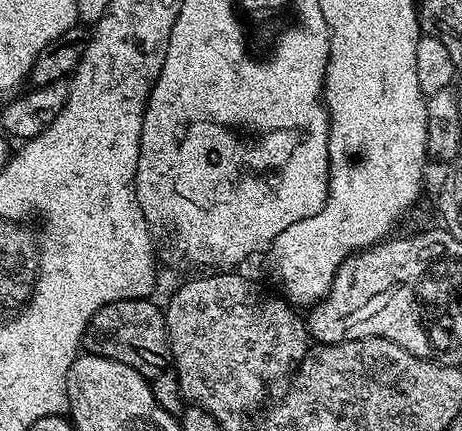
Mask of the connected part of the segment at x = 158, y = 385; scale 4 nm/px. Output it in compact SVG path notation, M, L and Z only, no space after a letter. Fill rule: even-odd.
M151 298L123 299L110 305L102 305L102 309L98 309L86 325L82 347L89 355L106 357L110 361L118 361L122 365L133 367L142 378L148 380L150 389L158 405L162 405L162 409L180 413L183 412L186 403L180 394L176 368L172 366L168 326L161 304L152 302Z

